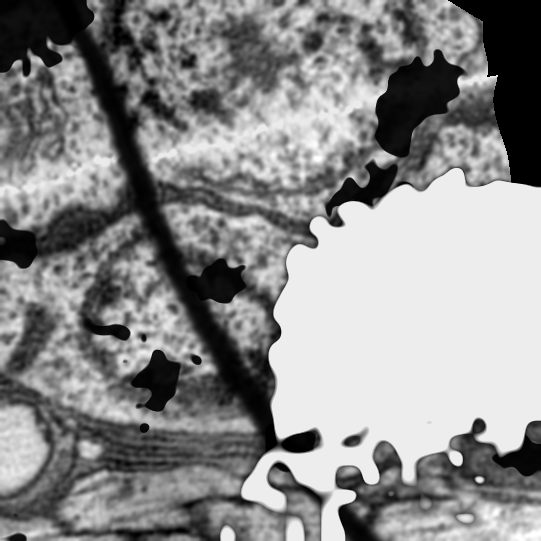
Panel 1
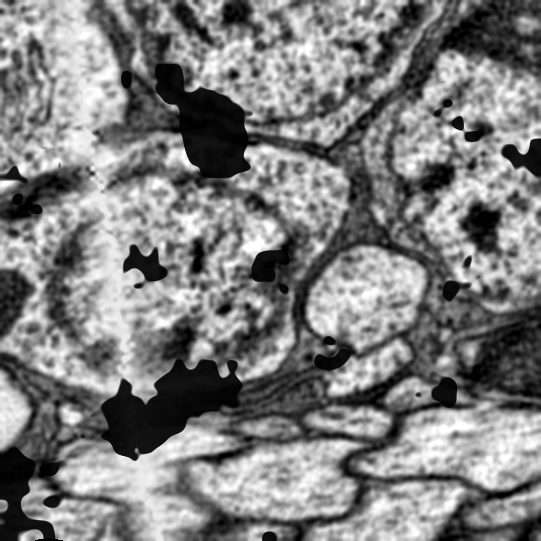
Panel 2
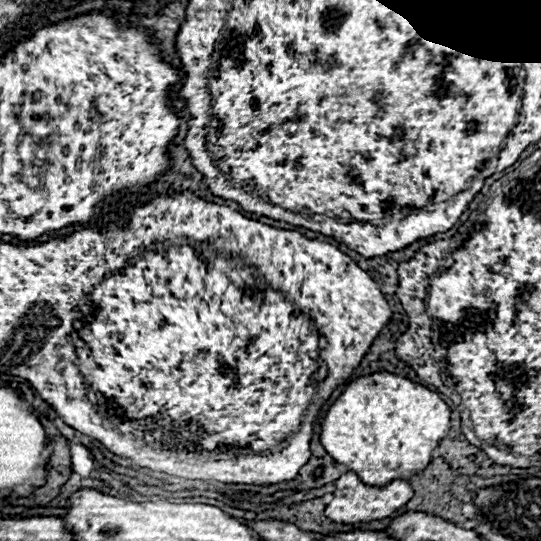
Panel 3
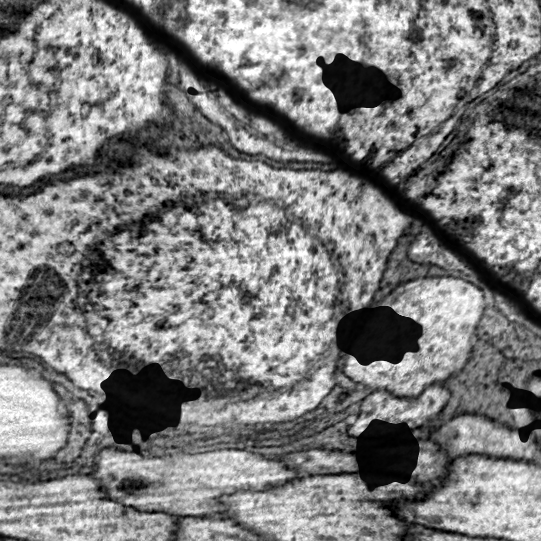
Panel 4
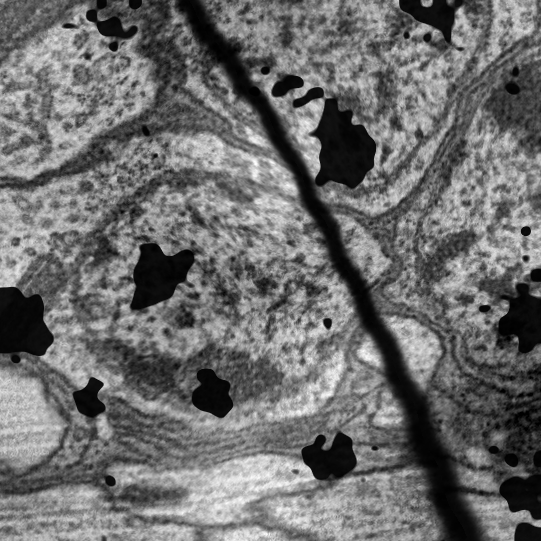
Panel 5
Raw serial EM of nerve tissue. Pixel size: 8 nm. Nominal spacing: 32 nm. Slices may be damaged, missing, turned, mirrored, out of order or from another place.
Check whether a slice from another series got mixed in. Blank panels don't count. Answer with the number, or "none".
none

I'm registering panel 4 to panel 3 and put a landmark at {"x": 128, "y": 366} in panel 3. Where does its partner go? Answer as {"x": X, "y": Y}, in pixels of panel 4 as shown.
{"x": 145, "y": 312}

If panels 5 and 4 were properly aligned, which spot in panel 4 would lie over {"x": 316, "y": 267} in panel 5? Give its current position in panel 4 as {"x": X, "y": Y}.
{"x": 290, "y": 276}

